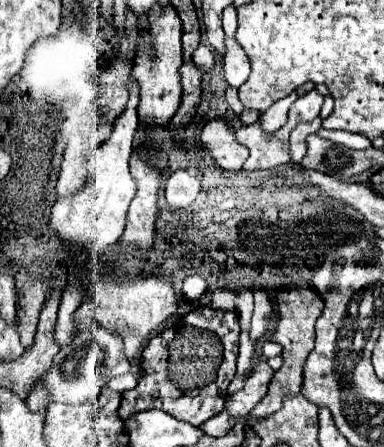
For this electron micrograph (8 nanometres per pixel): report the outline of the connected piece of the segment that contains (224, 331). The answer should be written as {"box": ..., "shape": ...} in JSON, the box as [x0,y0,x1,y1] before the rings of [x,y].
{"box":[119,307,239,427],"shape":[[[199,307],[193,311],[199,311],[199,327],[203,327],[203,329],[183,323],[177,327],[177,333],[171,343],[165,339],[165,333],[163,333],[163,335],[155,335],[149,341],[149,345],[145,347],[143,357],[141,357],[143,375],[135,389],[123,393],[123,401],[119,407],[119,417],[123,421],[139,411],[161,409],[161,411],[173,415],[175,419],[181,419],[181,421],[187,421],[187,423],[199,427],[203,421],[211,419],[225,407],[223,397],[225,397],[227,385],[231,383],[231,379],[235,375],[235,361],[237,361],[237,351],[239,351],[239,317],[237,317],[237,313],[219,311],[219,309],[211,309],[211,307]]]}

